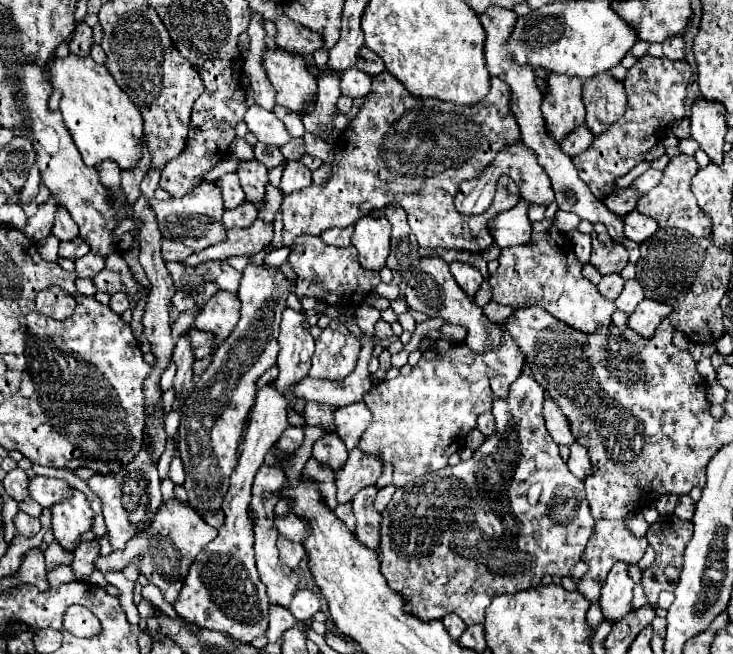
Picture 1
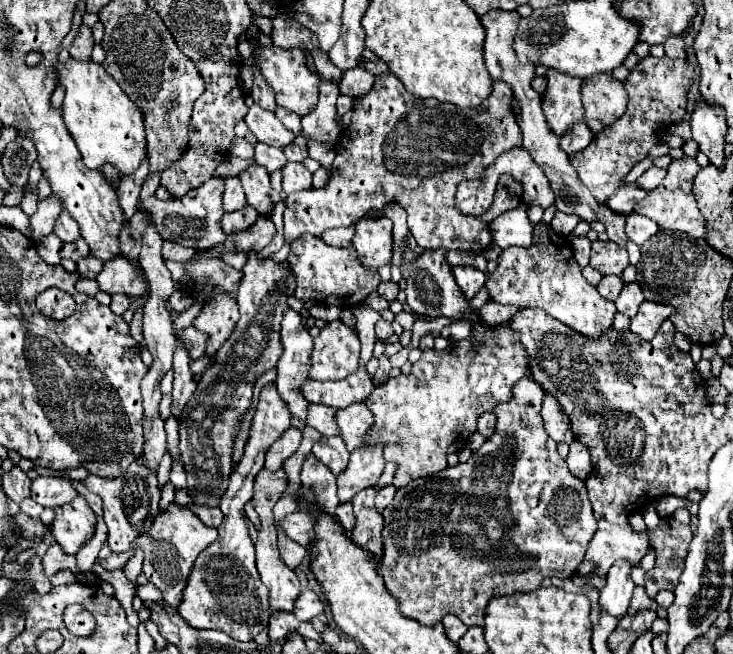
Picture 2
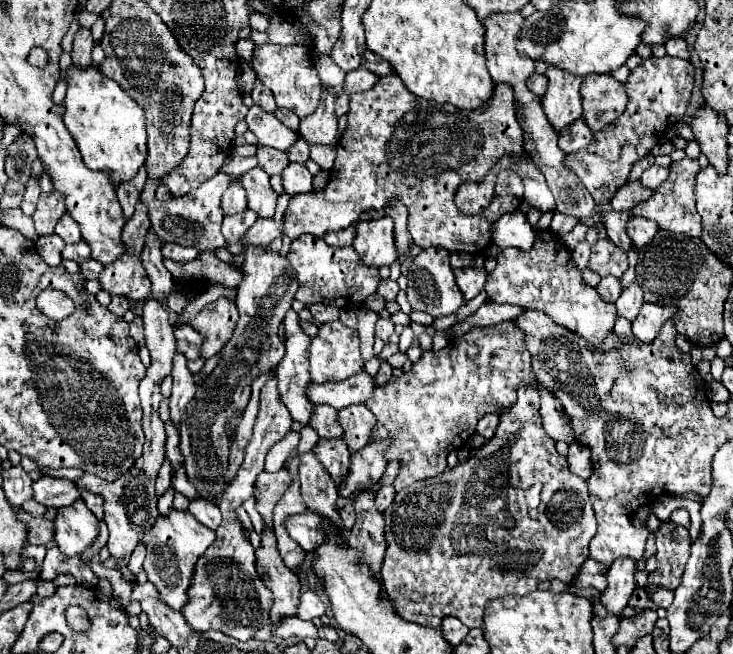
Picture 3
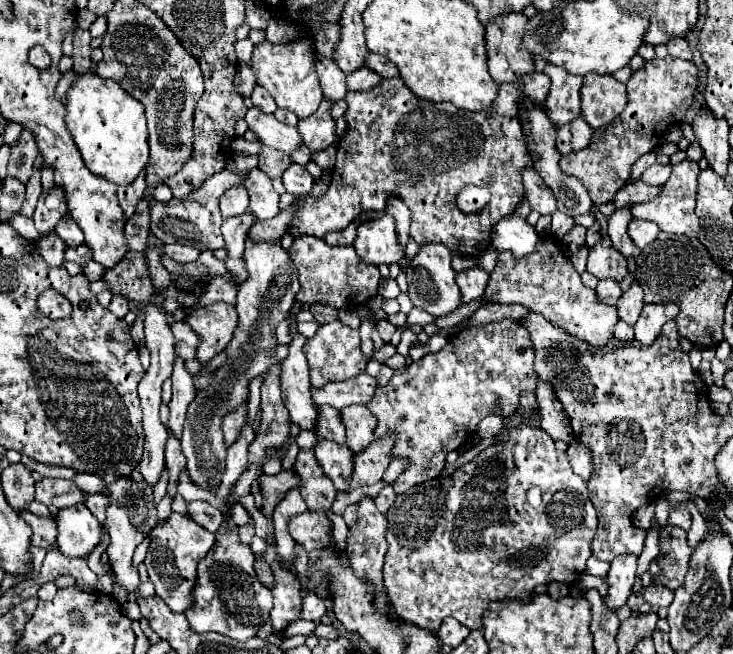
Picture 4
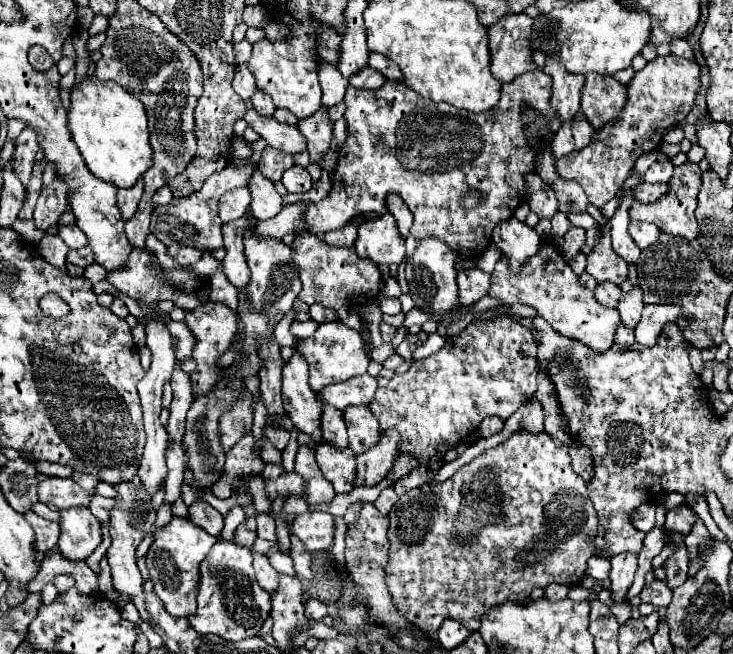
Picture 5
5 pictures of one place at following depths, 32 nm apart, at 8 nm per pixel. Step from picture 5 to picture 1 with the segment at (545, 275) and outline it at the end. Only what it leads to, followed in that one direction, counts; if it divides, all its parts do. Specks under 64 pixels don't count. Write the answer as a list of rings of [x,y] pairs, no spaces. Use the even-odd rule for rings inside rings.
[[[552,218],[532,224],[532,240],[528,244],[502,248],[498,262],[498,272],[490,276],[494,302],[510,308],[526,308],[538,304],[554,318],[582,332],[594,332],[598,326],[608,326],[612,322],[610,316],[616,310],[616,304],[600,296],[598,288],[582,276],[582,262],[576,258],[568,236],[556,228]],[[536,232],[544,234],[538,244]]]

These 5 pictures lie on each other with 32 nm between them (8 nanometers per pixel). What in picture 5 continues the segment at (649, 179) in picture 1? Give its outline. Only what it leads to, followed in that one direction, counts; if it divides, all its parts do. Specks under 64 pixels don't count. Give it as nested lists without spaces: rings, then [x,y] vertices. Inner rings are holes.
[[[668,160],[668,162],[654,162],[644,174],[642,174],[642,180],[648,182],[648,184],[666,184],[672,176],[672,170],[674,170],[674,164]]]

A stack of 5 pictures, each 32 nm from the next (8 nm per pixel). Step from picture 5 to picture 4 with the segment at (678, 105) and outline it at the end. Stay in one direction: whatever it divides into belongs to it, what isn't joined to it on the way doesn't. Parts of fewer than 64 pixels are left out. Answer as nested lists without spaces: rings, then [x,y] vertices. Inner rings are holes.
[[[672,56],[648,60],[640,70],[632,72],[626,84],[628,104],[624,112],[612,124],[608,124],[608,128],[594,132],[594,138],[588,147],[564,156],[560,160],[560,168],[566,174],[576,176],[584,184],[594,204],[610,202],[622,188],[622,184],[626,184],[632,164],[646,152],[654,150],[670,126],[682,122],[698,86],[696,74],[698,68],[690,60]]]

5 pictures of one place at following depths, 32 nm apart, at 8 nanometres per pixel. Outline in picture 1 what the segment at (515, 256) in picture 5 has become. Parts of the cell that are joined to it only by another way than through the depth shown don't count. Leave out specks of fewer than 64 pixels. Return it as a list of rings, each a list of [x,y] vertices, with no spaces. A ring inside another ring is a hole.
[[[520,200],[514,208],[504,210],[496,214],[490,222],[488,228],[500,248],[506,246],[516,246],[516,244],[526,244],[530,240],[530,220],[528,220],[528,202]]]

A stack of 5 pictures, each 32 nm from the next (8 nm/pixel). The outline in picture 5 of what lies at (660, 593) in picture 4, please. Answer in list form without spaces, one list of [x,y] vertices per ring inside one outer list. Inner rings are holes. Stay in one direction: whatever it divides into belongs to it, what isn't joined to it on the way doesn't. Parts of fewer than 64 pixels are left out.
[[[654,580],[652,584],[646,584],[646,586],[642,588],[640,598],[642,598],[642,602],[648,602],[648,604],[660,608],[660,606],[668,606],[668,604],[670,604],[670,600],[672,600],[672,590],[670,590],[664,582]]]

